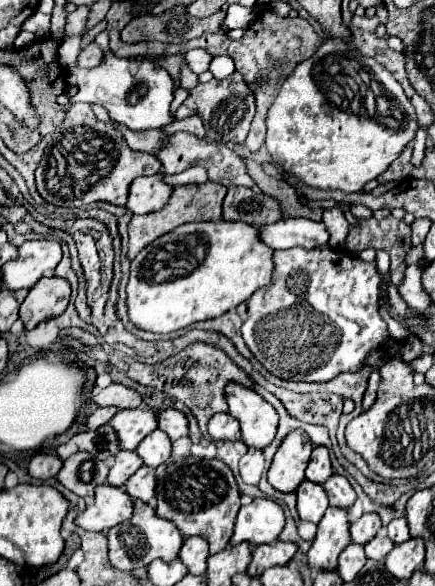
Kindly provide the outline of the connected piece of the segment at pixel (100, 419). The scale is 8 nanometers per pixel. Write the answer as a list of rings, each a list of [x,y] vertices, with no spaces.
[[[98,407],[88,419],[86,419],[86,429],[98,429],[102,425],[106,425],[114,415],[116,415],[116,407]]]

